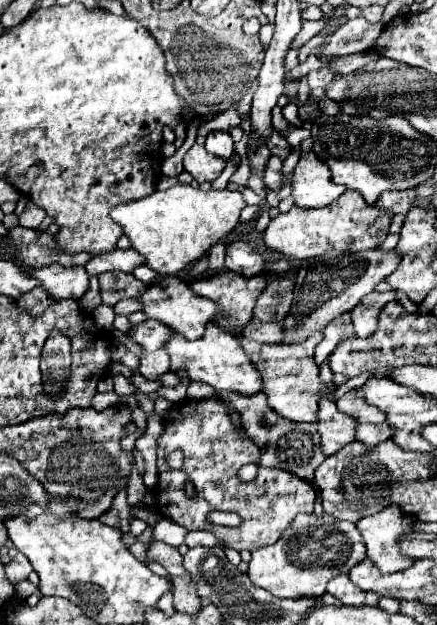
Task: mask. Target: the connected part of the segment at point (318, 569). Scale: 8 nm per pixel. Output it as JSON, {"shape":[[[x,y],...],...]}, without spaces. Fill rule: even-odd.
{"shape":[[[325,513],[319,517],[299,515],[299,523],[305,523],[305,537],[283,537],[275,545],[255,549],[249,563],[247,575],[253,585],[267,589],[275,597],[319,597],[333,577],[349,575],[349,571],[367,557],[363,537],[353,523],[333,519]]]}

